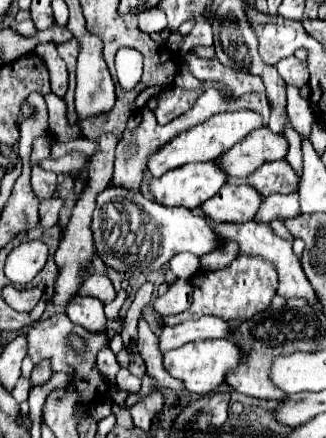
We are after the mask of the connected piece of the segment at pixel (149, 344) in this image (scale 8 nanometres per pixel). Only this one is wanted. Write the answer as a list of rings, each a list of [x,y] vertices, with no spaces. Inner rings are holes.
[[[145,319],[139,321],[139,339],[137,339],[139,353],[147,365],[147,373],[161,385],[174,391],[185,391],[185,383],[181,379],[175,379],[169,375],[169,371],[163,365],[163,353],[157,345],[157,333],[151,331]]]

